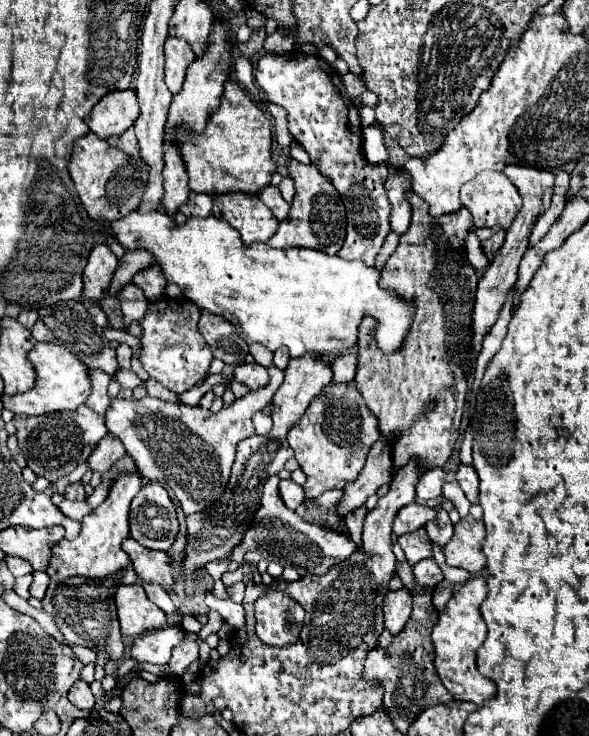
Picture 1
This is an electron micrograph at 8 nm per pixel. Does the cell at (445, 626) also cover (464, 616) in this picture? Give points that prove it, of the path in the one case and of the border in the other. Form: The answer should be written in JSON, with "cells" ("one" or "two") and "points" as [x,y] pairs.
{"cells":"one","points":[[453,627]]}

